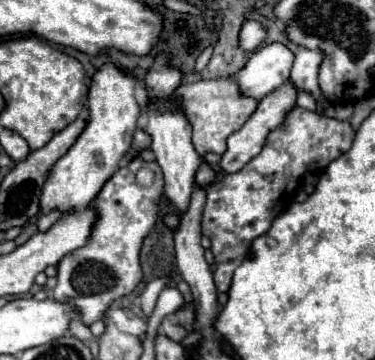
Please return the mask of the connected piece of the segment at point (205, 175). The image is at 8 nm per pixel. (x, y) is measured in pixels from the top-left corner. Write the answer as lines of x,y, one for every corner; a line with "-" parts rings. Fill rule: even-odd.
203,163
203,165
199,167
197,175
195,175
195,183
201,185
201,187
207,187
213,179
215,179
215,171
213,171
207,163

